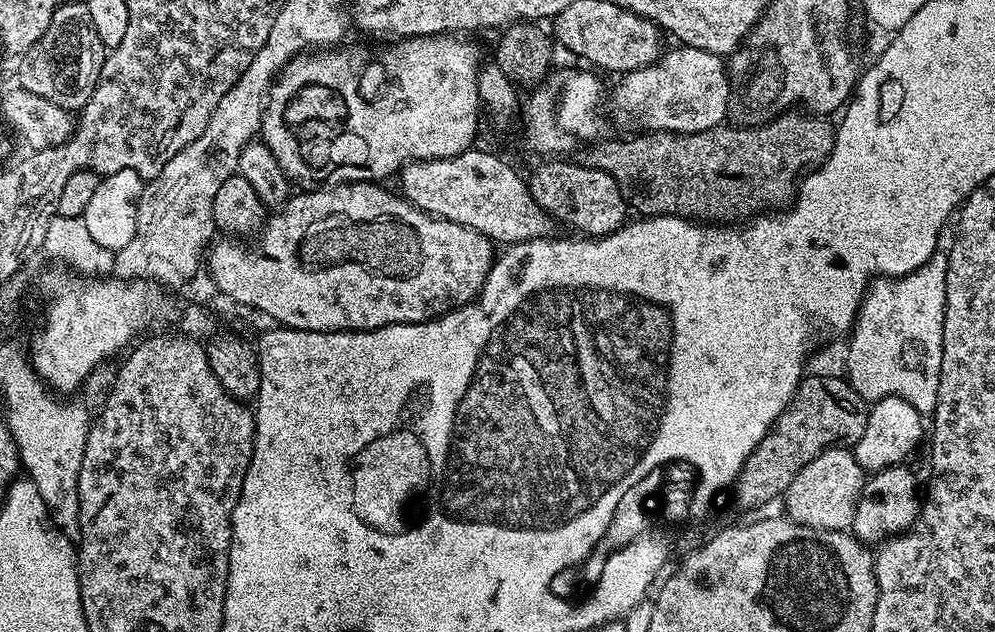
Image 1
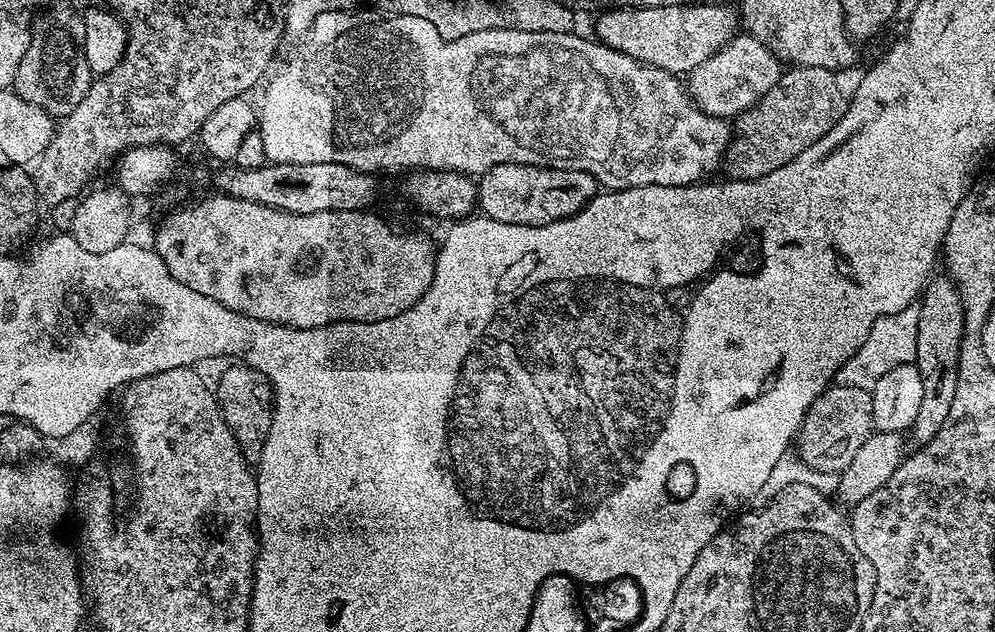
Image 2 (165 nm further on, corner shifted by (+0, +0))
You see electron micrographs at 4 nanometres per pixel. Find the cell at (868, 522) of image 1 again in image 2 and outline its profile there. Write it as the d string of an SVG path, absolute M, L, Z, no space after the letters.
M936 274L924 285L918 301L918 338L916 339L915 366L922 374L922 402L918 418L914 418L910 429L910 440L923 446L942 430L942 422L950 414L954 389L958 386L958 354L964 337L964 307L956 284L947 275Z

